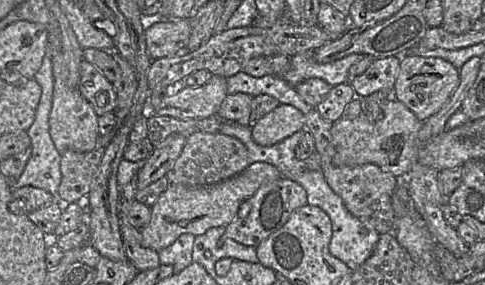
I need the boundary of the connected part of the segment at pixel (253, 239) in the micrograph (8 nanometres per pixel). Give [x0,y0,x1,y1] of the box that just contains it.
[225,177,307,247]

